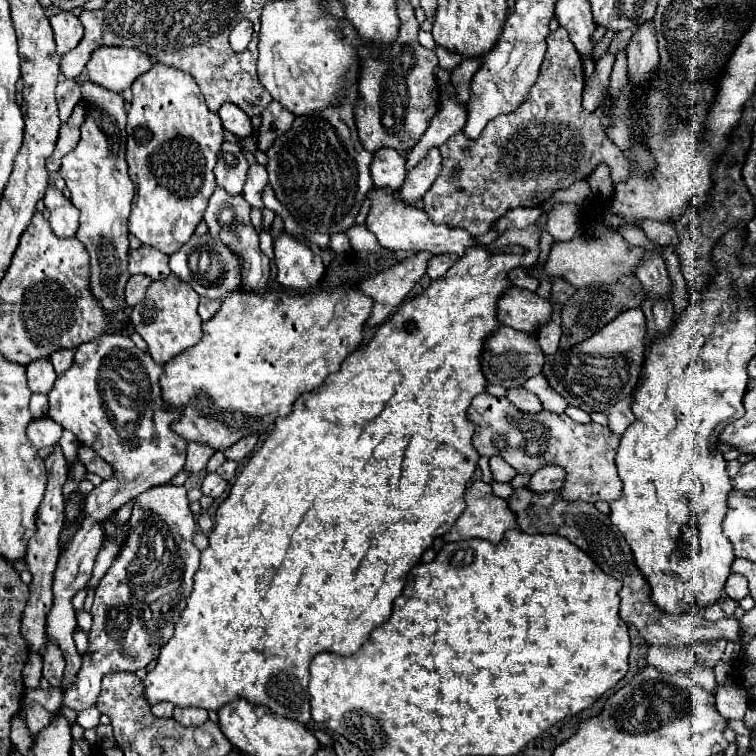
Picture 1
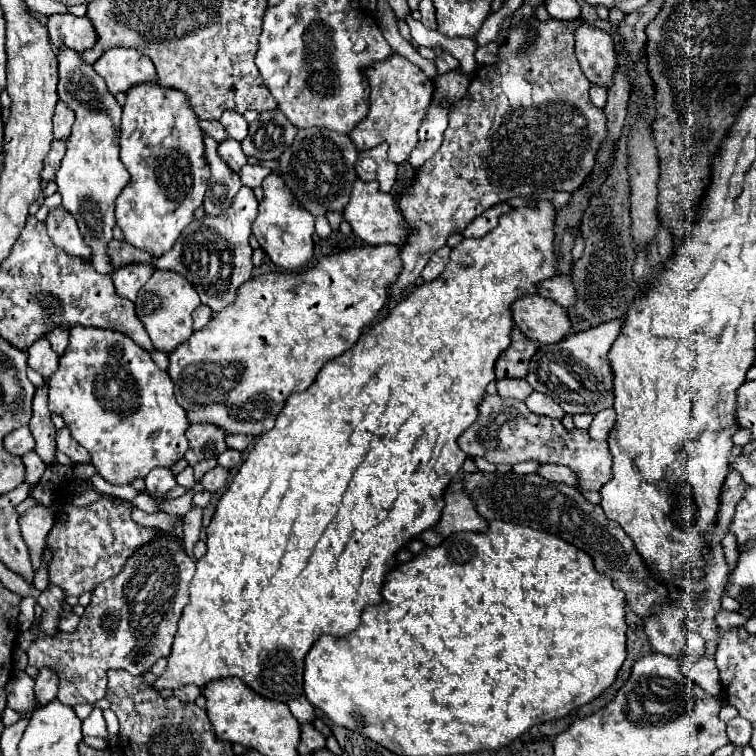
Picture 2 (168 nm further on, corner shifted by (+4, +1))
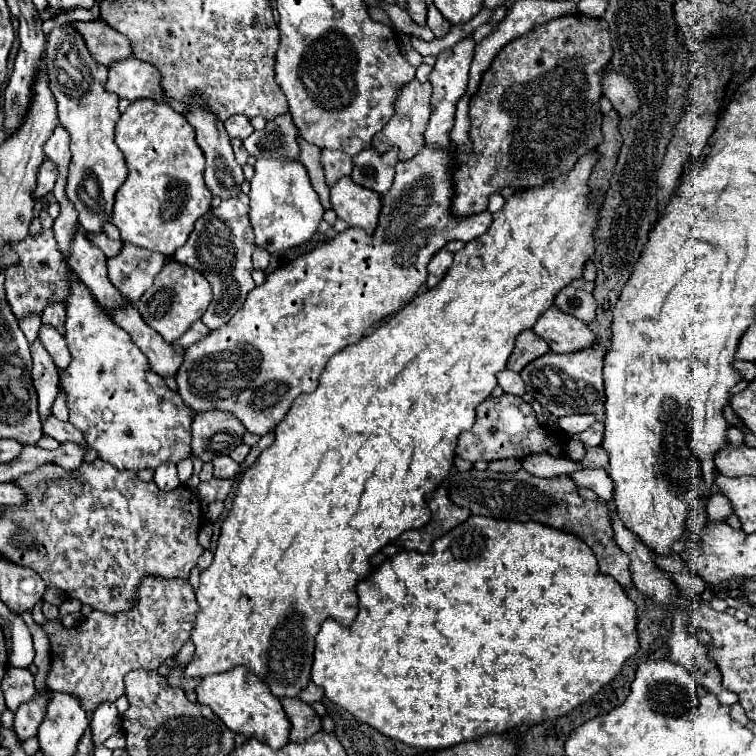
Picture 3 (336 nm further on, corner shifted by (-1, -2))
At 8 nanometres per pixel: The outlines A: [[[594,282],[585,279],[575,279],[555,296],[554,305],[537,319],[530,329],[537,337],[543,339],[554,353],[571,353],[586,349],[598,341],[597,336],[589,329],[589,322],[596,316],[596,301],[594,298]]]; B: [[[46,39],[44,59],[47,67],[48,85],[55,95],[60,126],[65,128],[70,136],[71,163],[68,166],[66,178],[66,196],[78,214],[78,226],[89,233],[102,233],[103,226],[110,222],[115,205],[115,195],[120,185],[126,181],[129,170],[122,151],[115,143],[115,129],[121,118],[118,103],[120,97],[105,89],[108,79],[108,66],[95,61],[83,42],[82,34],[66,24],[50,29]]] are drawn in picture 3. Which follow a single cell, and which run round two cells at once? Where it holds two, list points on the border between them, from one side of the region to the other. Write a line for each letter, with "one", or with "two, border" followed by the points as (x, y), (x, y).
A: two, border (554, 303), (564, 312), (573, 314), (587, 324)
B: one

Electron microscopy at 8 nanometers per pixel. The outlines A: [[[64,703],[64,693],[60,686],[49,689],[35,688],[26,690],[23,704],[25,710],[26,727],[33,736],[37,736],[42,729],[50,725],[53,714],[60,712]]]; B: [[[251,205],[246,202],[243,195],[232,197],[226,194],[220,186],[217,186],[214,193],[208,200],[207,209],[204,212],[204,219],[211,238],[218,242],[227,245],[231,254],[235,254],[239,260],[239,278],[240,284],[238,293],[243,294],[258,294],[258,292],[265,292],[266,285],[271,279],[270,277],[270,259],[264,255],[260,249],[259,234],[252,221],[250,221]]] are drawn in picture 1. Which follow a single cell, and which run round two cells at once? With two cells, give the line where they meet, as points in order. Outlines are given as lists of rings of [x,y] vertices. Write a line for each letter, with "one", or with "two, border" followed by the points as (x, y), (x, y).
A: two, border (25, 705), (28, 702), (36, 701), (52, 714)
B: one

